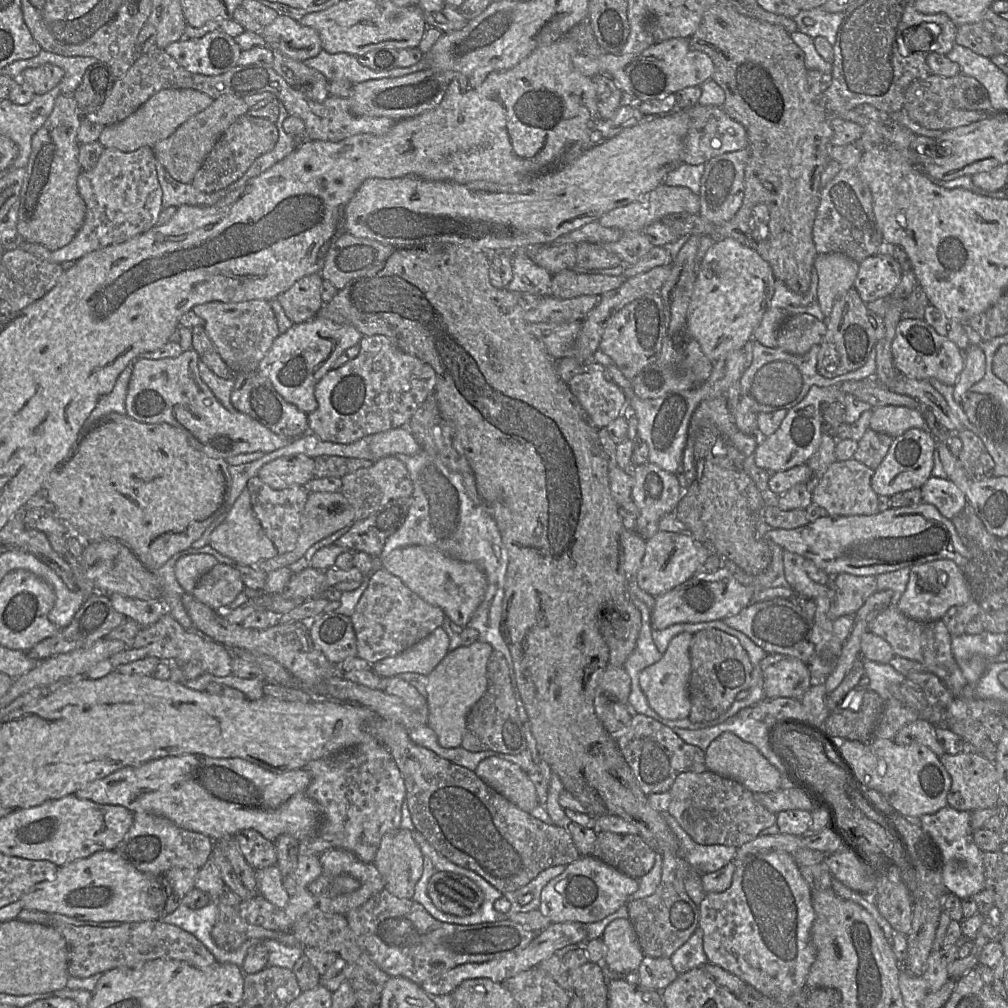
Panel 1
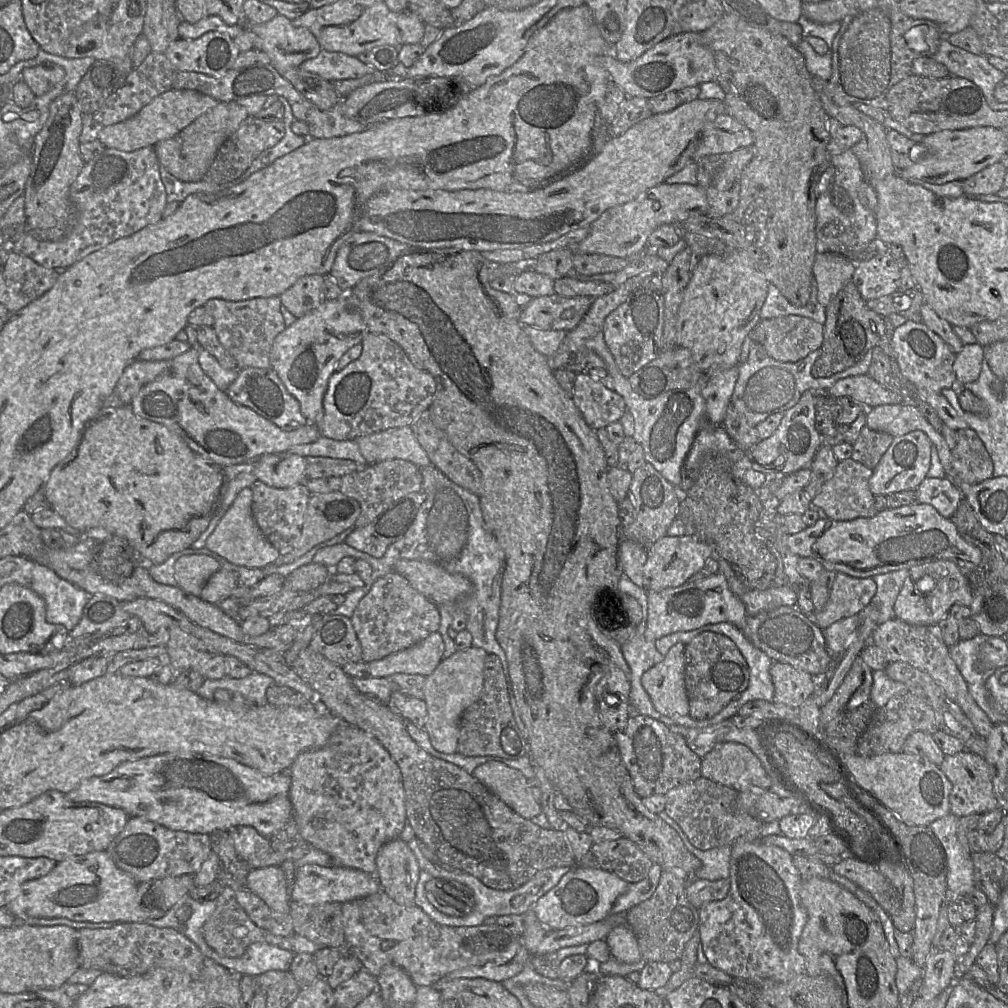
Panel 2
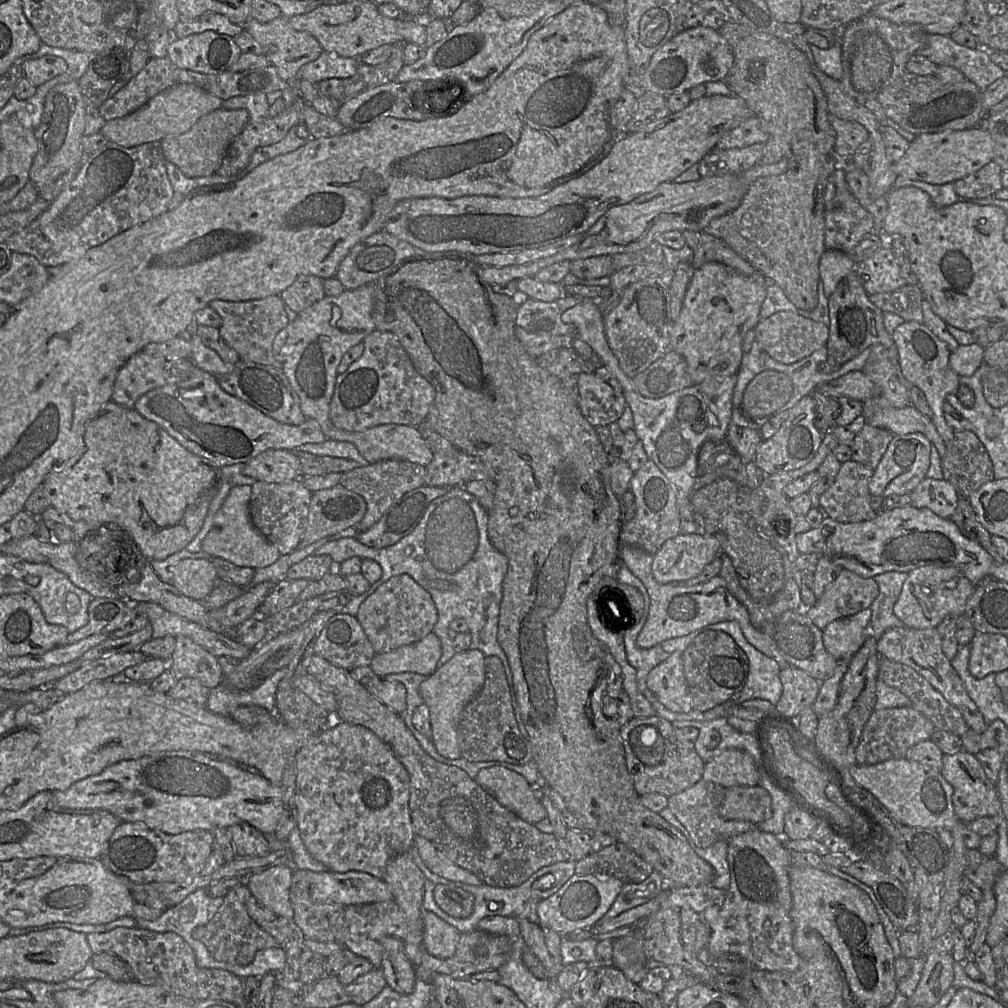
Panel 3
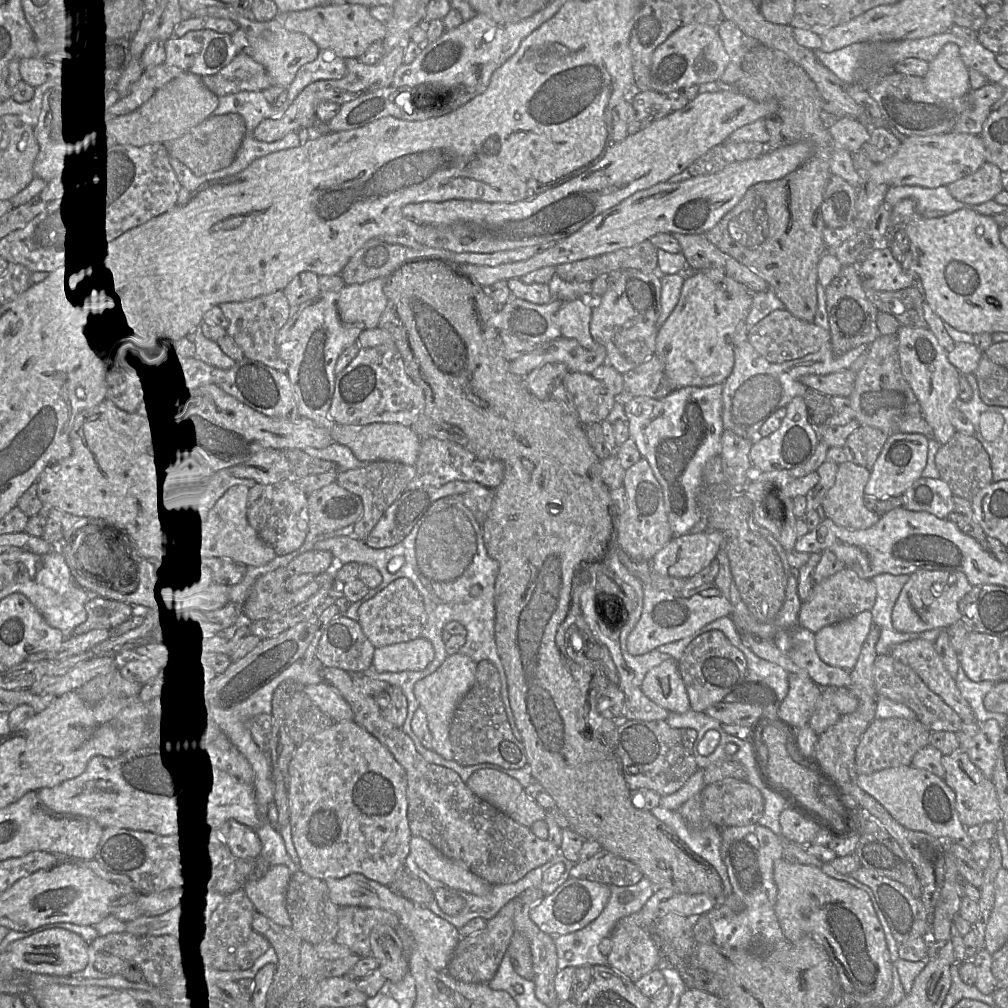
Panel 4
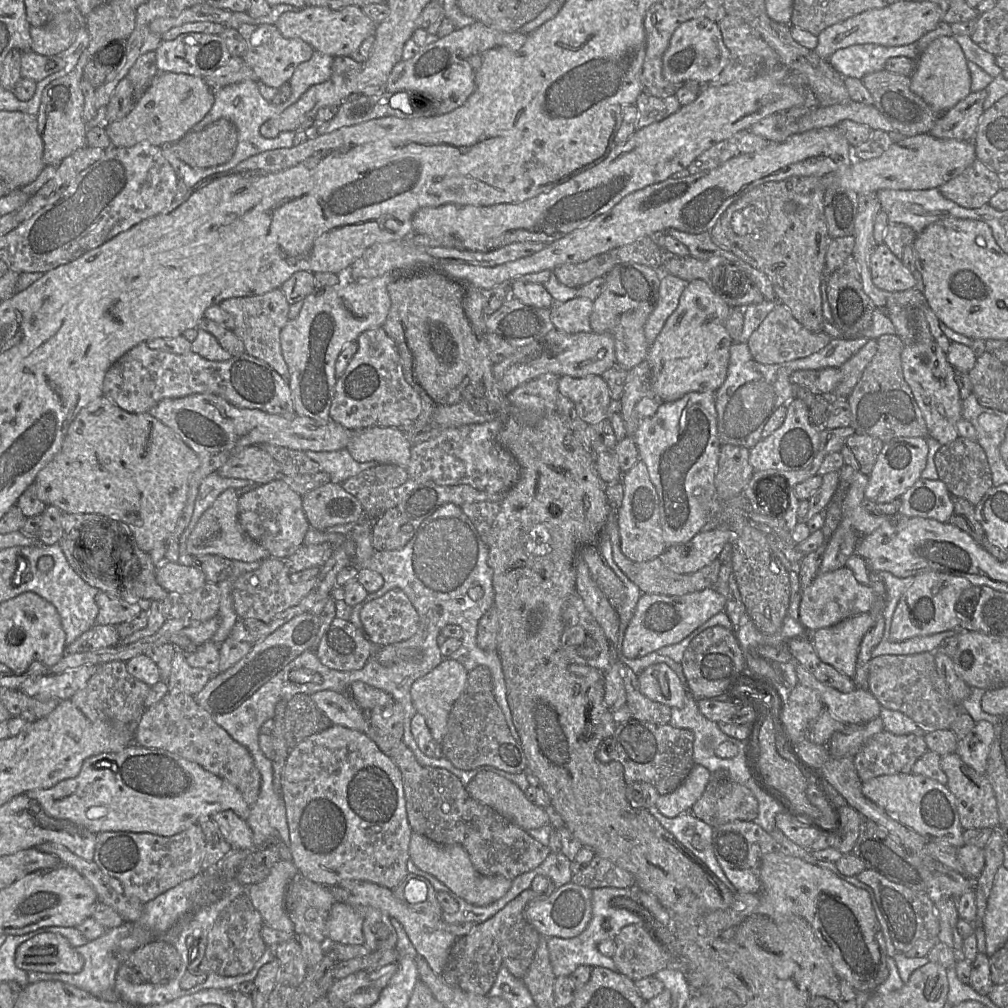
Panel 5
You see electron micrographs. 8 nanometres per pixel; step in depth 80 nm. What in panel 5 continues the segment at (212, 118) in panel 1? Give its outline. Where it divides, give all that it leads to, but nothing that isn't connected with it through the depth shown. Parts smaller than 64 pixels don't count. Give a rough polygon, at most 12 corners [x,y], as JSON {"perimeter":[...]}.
{"perimeter":[[225,118],[172,145],[192,168],[229,161],[238,131]]}

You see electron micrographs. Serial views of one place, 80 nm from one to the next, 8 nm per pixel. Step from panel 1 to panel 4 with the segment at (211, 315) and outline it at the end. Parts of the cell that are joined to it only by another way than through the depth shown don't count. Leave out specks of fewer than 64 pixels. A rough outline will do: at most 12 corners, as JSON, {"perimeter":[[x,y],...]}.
{"perimeter":[[283,291],[221,303],[244,357],[286,373],[275,347],[290,318]]}

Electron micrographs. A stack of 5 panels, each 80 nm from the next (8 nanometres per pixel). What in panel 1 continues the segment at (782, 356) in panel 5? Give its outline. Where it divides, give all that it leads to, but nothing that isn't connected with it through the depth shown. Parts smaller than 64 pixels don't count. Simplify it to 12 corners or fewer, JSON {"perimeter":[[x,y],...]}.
{"perimeter":[[810,314],[789,316],[777,347],[804,355],[819,345],[826,324]]}

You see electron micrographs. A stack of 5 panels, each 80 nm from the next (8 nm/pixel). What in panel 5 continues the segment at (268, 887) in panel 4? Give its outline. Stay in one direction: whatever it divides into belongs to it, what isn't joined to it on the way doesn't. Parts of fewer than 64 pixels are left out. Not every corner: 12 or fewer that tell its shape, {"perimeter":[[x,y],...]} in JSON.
{"perimeter":[[280,859],[262,882],[246,888],[264,925],[294,933],[285,909],[298,872]]}

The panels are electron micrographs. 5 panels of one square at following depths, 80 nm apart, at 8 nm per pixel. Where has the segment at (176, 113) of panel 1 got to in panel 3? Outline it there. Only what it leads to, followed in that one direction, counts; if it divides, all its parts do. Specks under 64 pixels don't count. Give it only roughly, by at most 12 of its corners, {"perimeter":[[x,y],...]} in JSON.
{"perimeter":[[176,84],[100,133],[124,147],[188,131],[222,99]]}

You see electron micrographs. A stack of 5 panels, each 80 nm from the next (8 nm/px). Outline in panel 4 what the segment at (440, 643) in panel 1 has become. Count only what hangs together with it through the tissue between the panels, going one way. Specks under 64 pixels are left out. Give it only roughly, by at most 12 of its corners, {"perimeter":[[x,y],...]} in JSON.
{"perimeter":[[423,637],[375,648],[379,673],[421,671],[434,659]]}

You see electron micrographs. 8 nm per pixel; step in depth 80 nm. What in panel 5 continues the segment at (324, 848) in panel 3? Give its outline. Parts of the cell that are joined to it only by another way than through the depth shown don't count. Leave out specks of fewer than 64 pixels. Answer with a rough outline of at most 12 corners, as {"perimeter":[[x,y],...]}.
{"perimeter":[[331,725],[280,777],[292,862],[394,889],[412,830],[401,772]]}

